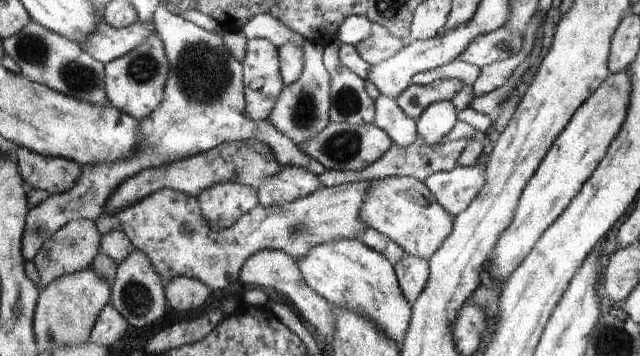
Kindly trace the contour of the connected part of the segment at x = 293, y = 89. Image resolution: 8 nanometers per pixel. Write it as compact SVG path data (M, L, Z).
M305 39L305 46L302 49L305 56L305 70L295 84L285 85L275 110L268 118L277 130L280 130L287 138L292 138L297 145L309 142L330 125L330 109L332 108L332 76L329 74L328 67L324 65L323 46Z

